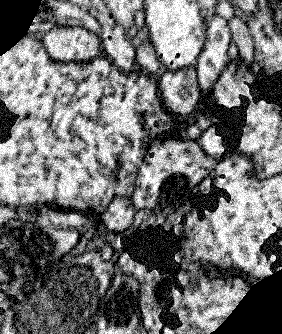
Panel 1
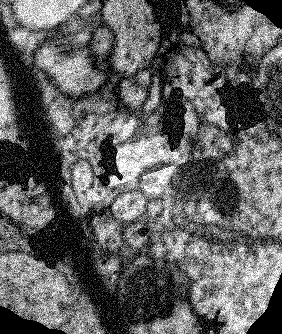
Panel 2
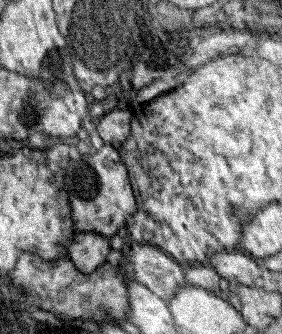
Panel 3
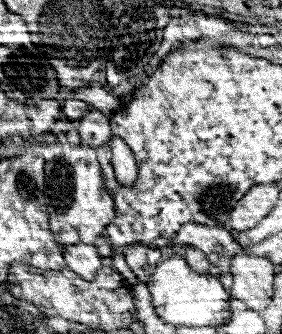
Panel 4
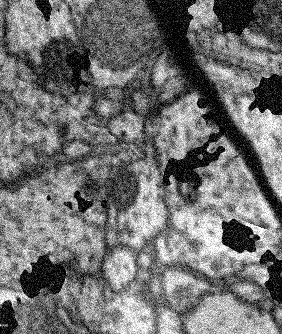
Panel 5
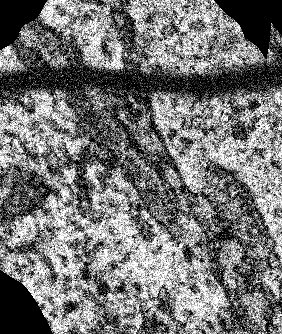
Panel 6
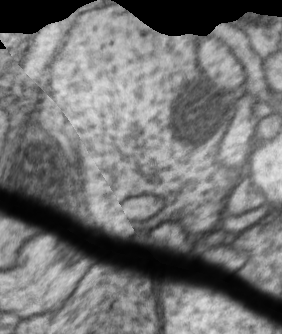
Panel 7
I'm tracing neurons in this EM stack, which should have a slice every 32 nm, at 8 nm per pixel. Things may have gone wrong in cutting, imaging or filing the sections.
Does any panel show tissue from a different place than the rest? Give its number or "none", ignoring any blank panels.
6

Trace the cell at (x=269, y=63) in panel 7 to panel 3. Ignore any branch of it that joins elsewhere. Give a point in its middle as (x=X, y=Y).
(x=259, y=309)

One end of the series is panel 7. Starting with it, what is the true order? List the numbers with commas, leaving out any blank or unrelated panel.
7, 2, 4, 5, 1, 3

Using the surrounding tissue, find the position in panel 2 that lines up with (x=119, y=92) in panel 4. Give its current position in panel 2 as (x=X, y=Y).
(x=87, y=226)

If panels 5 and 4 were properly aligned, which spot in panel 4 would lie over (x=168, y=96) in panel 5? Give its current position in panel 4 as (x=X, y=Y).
(x=126, y=97)

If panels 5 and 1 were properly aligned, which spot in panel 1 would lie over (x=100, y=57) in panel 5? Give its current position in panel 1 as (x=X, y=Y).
(x=91, y=289)

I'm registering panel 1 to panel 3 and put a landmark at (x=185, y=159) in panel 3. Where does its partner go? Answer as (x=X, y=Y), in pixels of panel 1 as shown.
(x=81, y=139)

